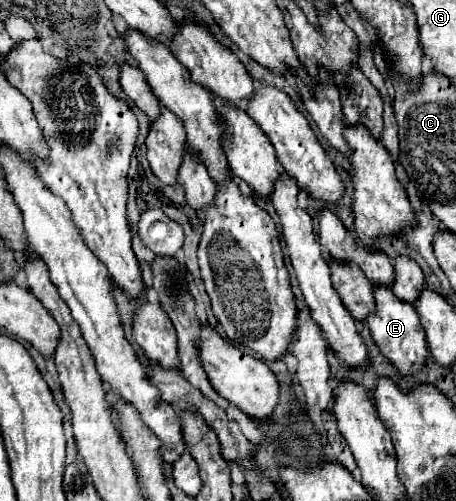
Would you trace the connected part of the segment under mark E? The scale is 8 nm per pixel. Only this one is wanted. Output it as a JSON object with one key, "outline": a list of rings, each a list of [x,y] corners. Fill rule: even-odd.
{"outline":[[[374,285],[374,301],[376,301],[376,311],[372,311],[366,319],[366,325],[372,333],[374,343],[378,345],[378,349],[382,351],[382,355],[392,361],[400,373],[408,373],[410,365],[420,363],[424,365],[428,355],[428,345],[424,341],[424,329],[420,327],[420,319],[418,313],[414,311],[412,305],[408,305],[406,301],[400,301],[386,285]]]}

